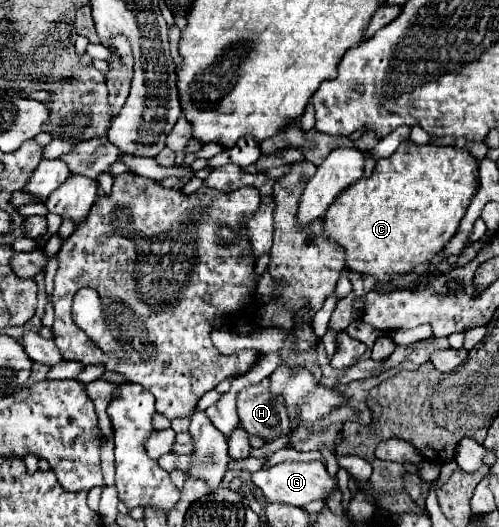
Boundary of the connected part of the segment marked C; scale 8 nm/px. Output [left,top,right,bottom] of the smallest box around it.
[324,142,478,282]

